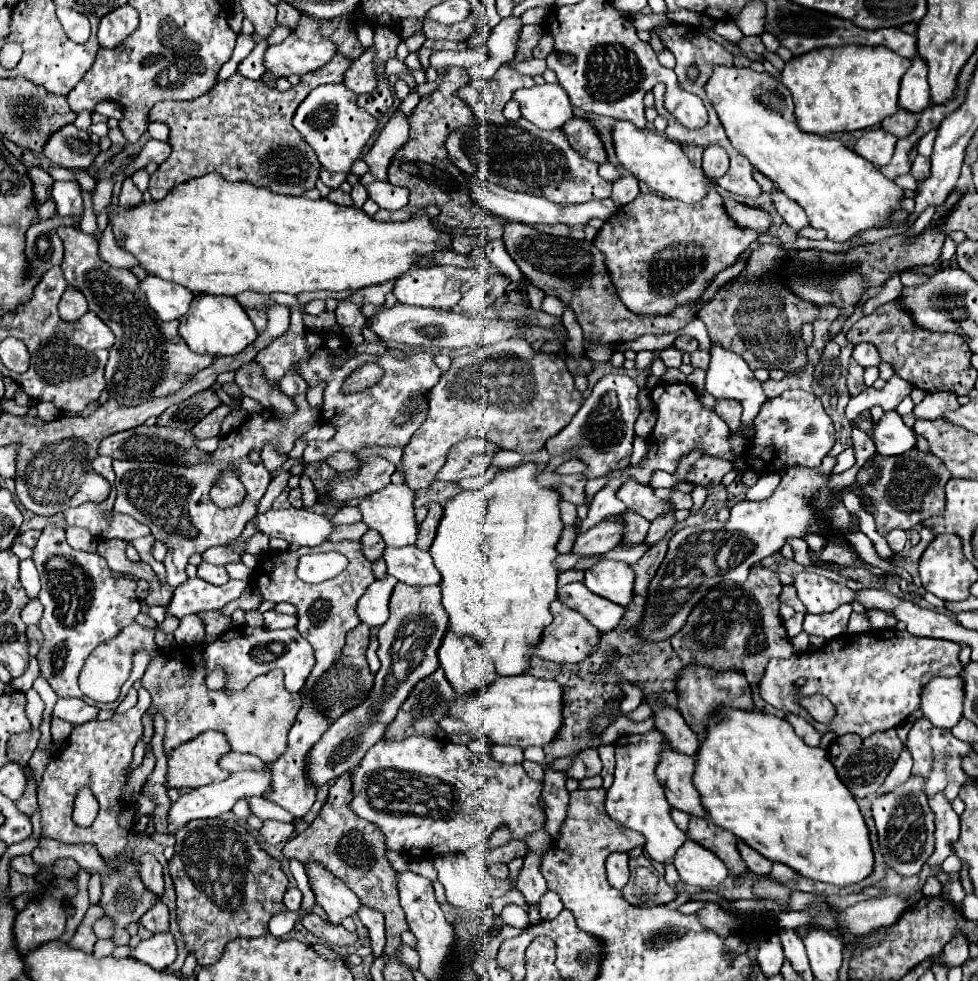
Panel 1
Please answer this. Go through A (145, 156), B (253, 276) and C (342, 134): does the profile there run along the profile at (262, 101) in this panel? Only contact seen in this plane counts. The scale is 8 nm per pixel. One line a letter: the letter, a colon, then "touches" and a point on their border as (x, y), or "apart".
A: touches (169, 153)
B: touches (230, 180)
C: touches (297, 129)

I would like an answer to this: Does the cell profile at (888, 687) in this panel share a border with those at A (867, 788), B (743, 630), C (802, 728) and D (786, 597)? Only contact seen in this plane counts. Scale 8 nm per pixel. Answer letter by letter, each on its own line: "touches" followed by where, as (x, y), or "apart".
A: touches (866, 736)
B: touches (769, 662)
C: touches (814, 726)
D: apart

